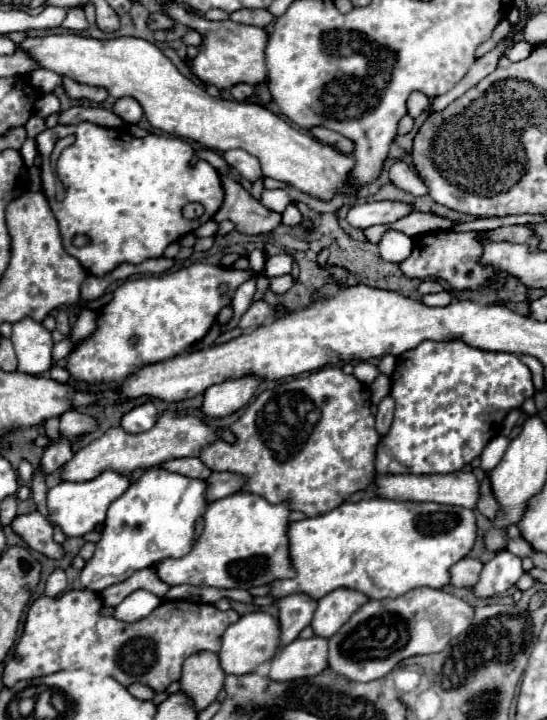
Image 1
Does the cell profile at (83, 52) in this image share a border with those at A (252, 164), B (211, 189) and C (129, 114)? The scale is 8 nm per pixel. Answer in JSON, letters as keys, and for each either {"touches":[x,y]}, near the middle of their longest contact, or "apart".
{"A":{"touches":[250,155]},"B":{"touches":[179,137]},"C":{"touches":[136,101]}}

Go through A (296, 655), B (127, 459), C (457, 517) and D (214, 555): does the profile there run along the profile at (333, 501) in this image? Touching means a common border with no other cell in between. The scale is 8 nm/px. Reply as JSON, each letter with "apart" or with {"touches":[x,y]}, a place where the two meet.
{"A":"apart","B":{"touches":[220,437]},"C":{"touches":[327,511]},"D":{"touches":[266,499]}}

